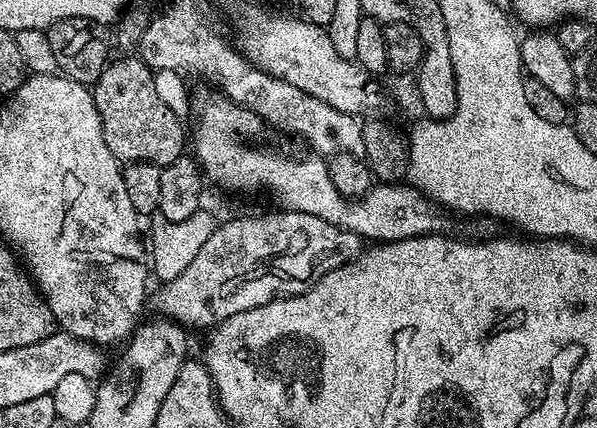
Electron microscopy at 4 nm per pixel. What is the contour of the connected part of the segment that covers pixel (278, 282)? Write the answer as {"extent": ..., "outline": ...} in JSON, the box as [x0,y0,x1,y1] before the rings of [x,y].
{"extent":[156,210,362,329],"outline":[[[275,210],[266,216],[244,216],[241,220],[228,220],[224,225],[213,227],[210,238],[202,245],[202,250],[194,257],[194,262],[178,274],[178,278],[163,281],[156,304],[161,317],[175,320],[181,326],[193,324],[196,328],[211,329],[242,310],[262,306],[281,296],[300,296],[313,288],[330,270],[341,268],[361,255],[362,239],[350,230],[332,225],[314,214]]]}

